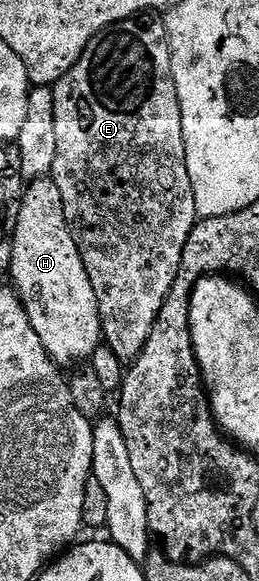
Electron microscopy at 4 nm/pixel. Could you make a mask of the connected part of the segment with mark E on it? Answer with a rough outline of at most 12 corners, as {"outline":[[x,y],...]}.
{"outline":[[165,21],[52,89],[105,345],[130,364],[199,221]]}

